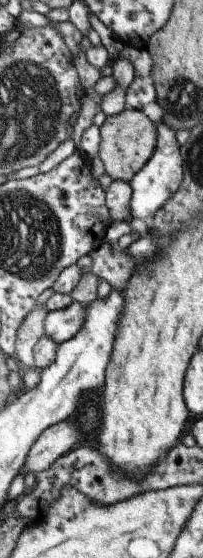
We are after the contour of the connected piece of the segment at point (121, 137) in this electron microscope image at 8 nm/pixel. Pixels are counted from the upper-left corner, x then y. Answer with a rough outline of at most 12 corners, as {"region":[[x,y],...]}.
{"region":[[125,108],[99,126],[97,157],[129,182],[152,156],[156,126]]}

